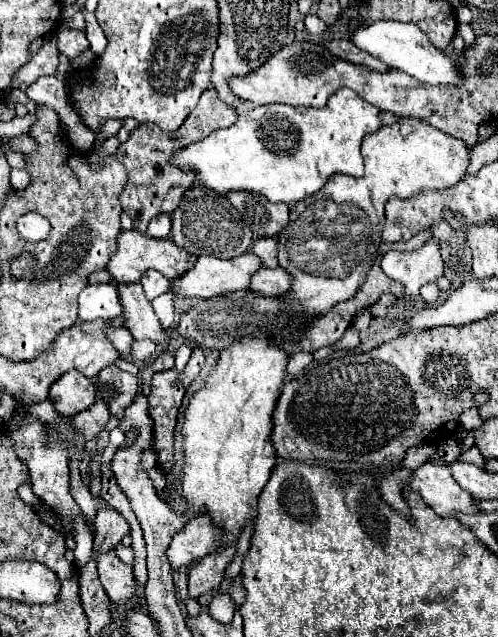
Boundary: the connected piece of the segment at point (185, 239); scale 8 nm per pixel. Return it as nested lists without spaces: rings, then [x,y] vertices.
[[[194,184],[172,212],[170,238],[190,254],[212,254],[216,258],[232,260],[250,248],[252,230],[242,222],[240,214],[226,196],[218,196],[218,192],[210,192],[210,188],[202,188],[202,184]]]

